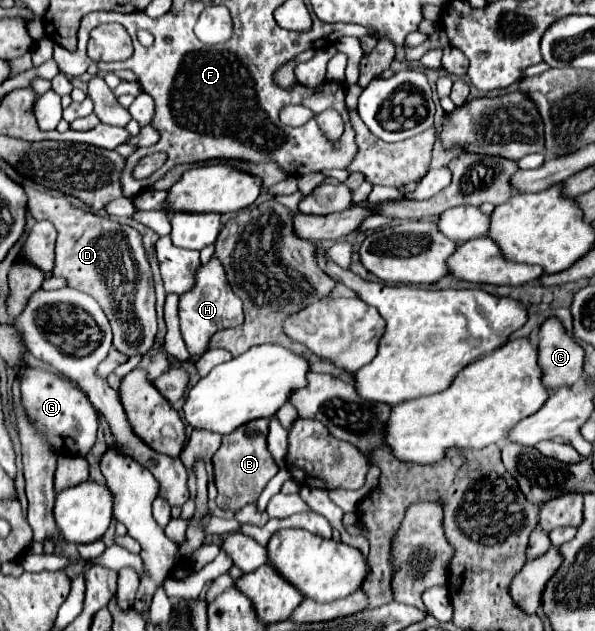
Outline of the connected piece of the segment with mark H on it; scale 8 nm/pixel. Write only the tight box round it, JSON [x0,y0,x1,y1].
[178,257,244,355]

